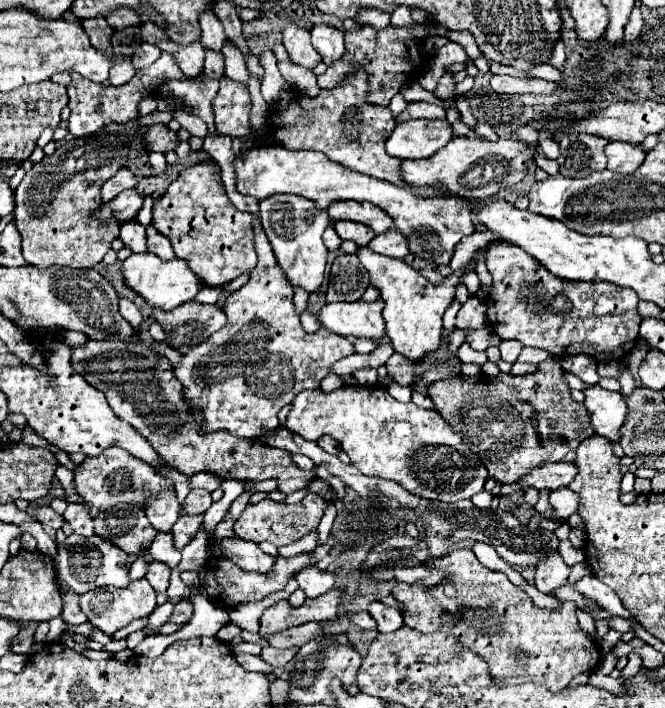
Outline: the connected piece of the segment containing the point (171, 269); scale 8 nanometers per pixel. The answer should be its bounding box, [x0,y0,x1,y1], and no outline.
[121,253,205,309]

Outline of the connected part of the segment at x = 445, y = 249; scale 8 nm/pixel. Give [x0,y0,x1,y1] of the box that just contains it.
[235,145,475,265]

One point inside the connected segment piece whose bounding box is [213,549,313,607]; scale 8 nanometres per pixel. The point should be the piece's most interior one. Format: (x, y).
(238, 587)

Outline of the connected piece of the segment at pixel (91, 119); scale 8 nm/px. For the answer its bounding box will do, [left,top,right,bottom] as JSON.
[67,53,189,137]

